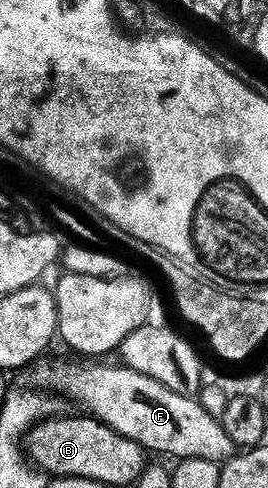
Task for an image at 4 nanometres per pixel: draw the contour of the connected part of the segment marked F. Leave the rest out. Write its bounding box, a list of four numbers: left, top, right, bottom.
[36,363,236,465]

